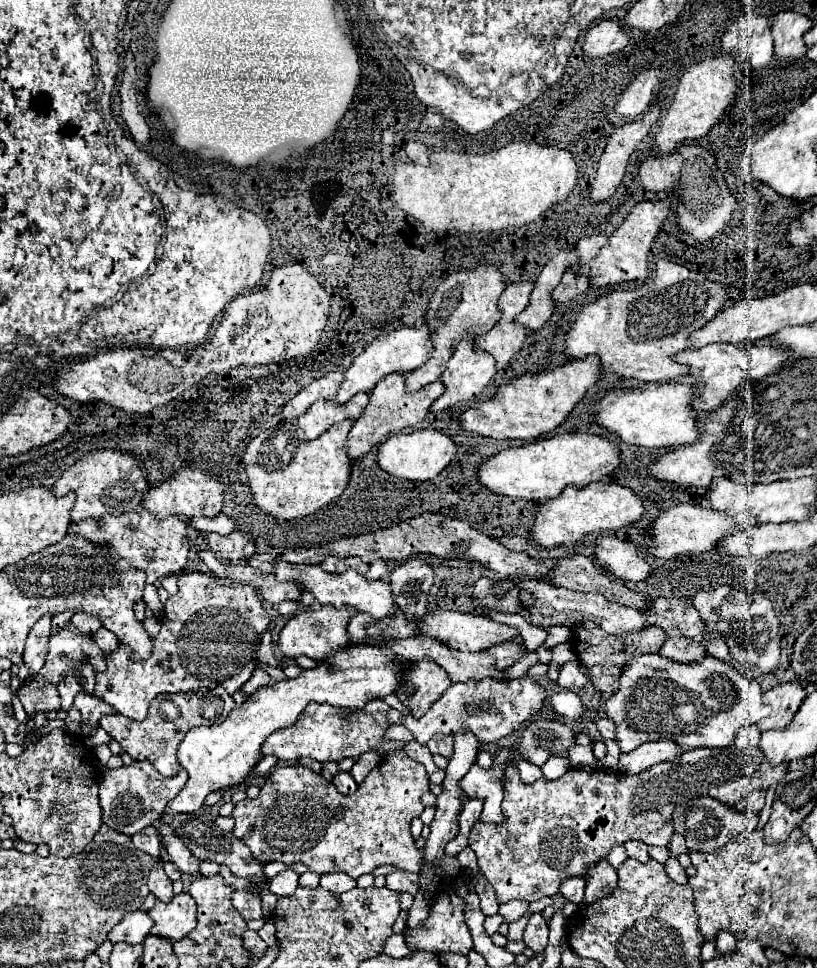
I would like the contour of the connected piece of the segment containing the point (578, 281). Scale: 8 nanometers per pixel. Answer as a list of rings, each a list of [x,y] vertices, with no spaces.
[[[569,268],[569,270],[563,274],[559,286],[555,288],[553,300],[555,300],[557,304],[569,302],[569,300],[575,298],[577,294],[581,294],[581,290],[587,290],[587,288],[589,288],[589,278],[587,278],[587,276],[579,276],[579,274],[575,274],[575,272]]]

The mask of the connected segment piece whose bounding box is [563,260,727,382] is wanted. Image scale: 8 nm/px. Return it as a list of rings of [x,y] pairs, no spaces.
[[[659,260],[653,278],[643,286],[635,290],[613,290],[601,296],[601,306],[585,306],[567,332],[563,352],[569,358],[595,354],[601,360],[601,368],[623,378],[669,382],[687,374],[687,368],[673,362],[671,356],[689,348],[691,332],[713,320],[725,300],[727,292],[721,284],[681,264]]]

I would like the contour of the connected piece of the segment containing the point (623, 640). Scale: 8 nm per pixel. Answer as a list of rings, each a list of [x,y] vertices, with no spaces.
[[[593,622],[575,624],[571,628],[571,634],[573,634],[571,644],[575,652],[579,652],[579,662],[589,674],[593,686],[603,694],[615,694],[619,690],[619,676],[631,658],[643,654],[659,654],[661,644],[665,642],[665,632],[661,628],[643,628],[641,632],[613,636],[613,634],[605,634],[601,628],[595,628]]]

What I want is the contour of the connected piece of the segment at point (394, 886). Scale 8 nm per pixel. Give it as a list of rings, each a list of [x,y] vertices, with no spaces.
[[[395,870],[393,874],[387,876],[387,888],[395,892],[407,892],[411,896],[417,894],[419,890],[419,874],[405,872],[405,870]]]

